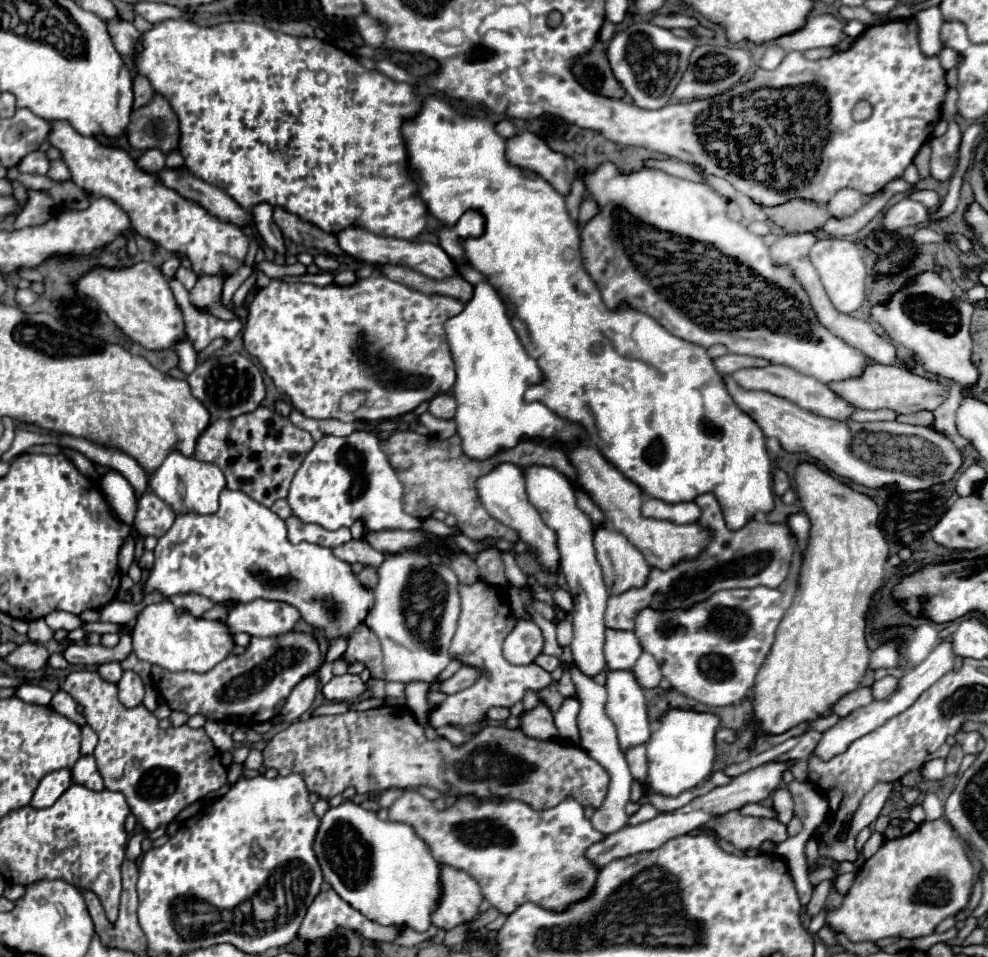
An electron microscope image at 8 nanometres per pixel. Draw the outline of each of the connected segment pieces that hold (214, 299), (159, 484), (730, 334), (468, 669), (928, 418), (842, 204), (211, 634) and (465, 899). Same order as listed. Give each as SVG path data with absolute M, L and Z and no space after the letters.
M201 276L195 284L195 288L189 292L191 296L191 302L197 306L197 308L209 308L209 312L217 318L223 318L223 320L233 320L235 314L231 310L227 310L221 302L219 302L219 296L221 296L221 288L223 288L223 282L217 278L217 276Z
M171 452L161 468L149 476L151 490L171 506L171 510L181 514L215 514L219 508L219 494L225 488L223 472L209 462L199 462L197 458L187 458L181 452Z
M521 132L519 136L513 136L513 138L507 140L507 160L513 166L519 166L519 168L527 168L527 170L537 172L541 178L545 178L563 196L567 196L571 192L571 184L575 180L579 180L579 178L583 180L583 184L587 188L587 196L593 198L599 204L599 212L581 230L581 256L583 256L583 266L585 266L587 274L593 278L593 282L599 286L601 296L603 296L603 302L605 302L605 306L609 310L617 310L621 304L627 304L629 308L635 308L637 312L643 312L643 314L655 318L667 332L671 332L677 338L683 338L683 340L693 342L693 344L703 346L703 348L709 348L709 346L715 346L715 344L723 344L733 354L759 356L759 358L765 358L765 360L769 360L773 364L785 364L785 366L795 368L797 372L801 372L805 376L817 378L823 384L841 382L841 380L849 380L849 378L859 378L863 374L863 370L867 366L865 356L857 348L853 348L847 342L843 342L841 338L833 336L815 318L815 312L813 312L811 302L809 302L809 294L801 286L801 282L795 278L793 270L789 266L775 264L771 260L769 246L763 242L763 238L757 236L757 234L751 234L741 222L735 222L735 220L731 220L727 216L727 200L721 194L717 194L709 184L697 184L697 182L691 182L691 180L681 180L681 178L669 176L669 174L665 174L661 170L649 170L649 168L641 168L641 170L633 170L629 174L623 174L623 172L617 170L617 166L613 162L603 162L603 164L599 164L599 168L595 172L587 172L587 174L581 176L577 172L577 166L575 166L575 160L573 158L569 158L569 156L561 154L561 152L551 150L547 146L547 142L543 138L539 138L537 134L533 134L533 132Z
M461 666L461 670L457 670L449 680L443 682L443 692L447 694L455 694L459 690L469 688L471 684L475 684L481 678L481 672L473 666Z
M921 410L915 414L901 414L901 416L897 416L897 420L907 422L907 424L925 424L925 426L931 426L935 422L933 412L929 412L929 410Z
M845 188L845 190L837 192L837 196L833 196L833 200L827 204L827 208L829 208L831 216L845 218L845 216L853 216L863 204L865 204L865 198L861 192Z
M169 600L145 606L137 616L131 638L137 658L149 664L159 664L161 668L171 672L207 672L227 656L231 656L235 648L235 638L227 622L197 618L189 610L177 610Z
M445 864L441 866L441 884L445 896L441 896L441 908L433 912L433 924L441 930L473 924L481 914L481 886L467 872L445 868Z

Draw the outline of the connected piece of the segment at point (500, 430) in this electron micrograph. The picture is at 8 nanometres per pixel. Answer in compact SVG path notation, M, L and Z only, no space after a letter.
M465 212L453 228L443 228L439 232L439 246L455 260L459 274L475 286L473 300L465 310L447 320L447 340L451 346L453 362L457 368L457 382L453 386L453 396L457 400L457 436L461 438L463 452L471 460L493 458L501 450L515 448L523 438L535 438L549 442L553 446L567 448L583 440L583 426L569 424L563 416L555 414L541 402L525 402L523 394L529 386L535 386L543 380L537 360L527 356L521 340L517 338L505 306L495 292L475 268L467 262L459 238L481 236L483 216L479 212Z

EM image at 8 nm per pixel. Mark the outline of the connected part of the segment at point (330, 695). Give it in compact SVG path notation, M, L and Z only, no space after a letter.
M343 674L343 676L333 676L331 682L323 686L323 696L327 696L327 700L355 702L365 690L367 684L361 680L359 674Z

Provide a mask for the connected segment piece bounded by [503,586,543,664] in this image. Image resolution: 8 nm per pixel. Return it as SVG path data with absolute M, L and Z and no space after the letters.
M509 588L509 606L515 618L515 628L509 632L503 644L503 656L511 664L531 664L533 658L543 650L543 636L535 622L525 620L523 600L517 588Z

